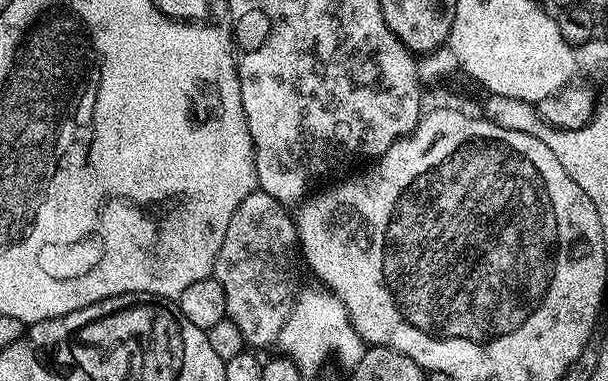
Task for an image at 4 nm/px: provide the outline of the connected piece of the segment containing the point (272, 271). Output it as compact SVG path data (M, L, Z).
M254 191L242 198L242 206L234 210L230 226L226 226L226 238L222 238L222 250L218 250L215 278L222 282L226 294L226 317L238 326L245 345L261 350L284 325L284 319L290 314L292 305L298 295L296 288L296 260L298 264L298 241L296 238L296 221L293 213L283 204L279 204L270 194Z

